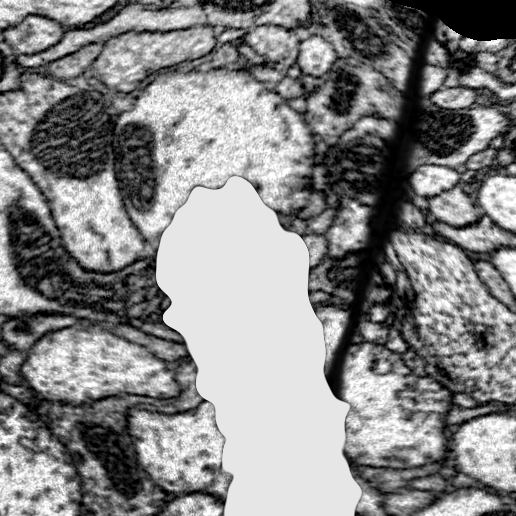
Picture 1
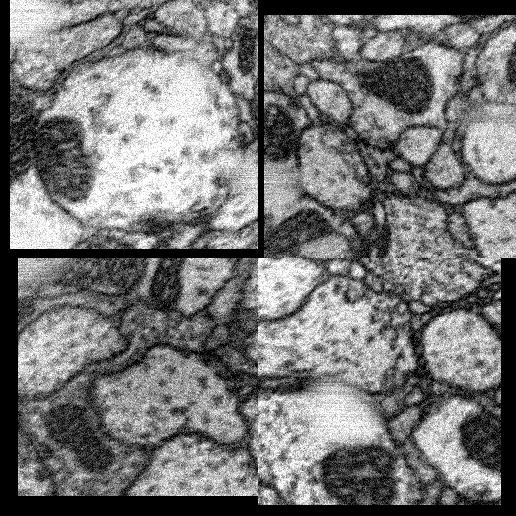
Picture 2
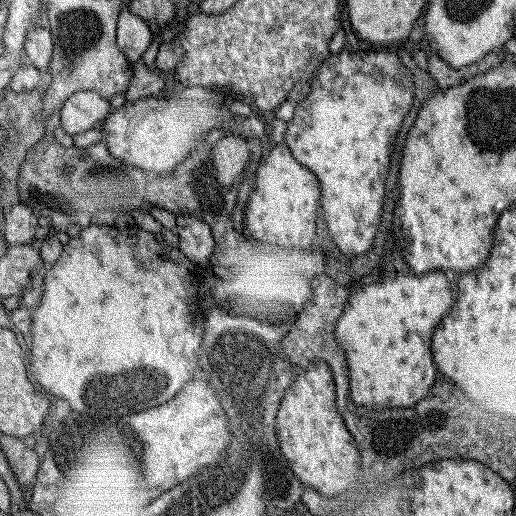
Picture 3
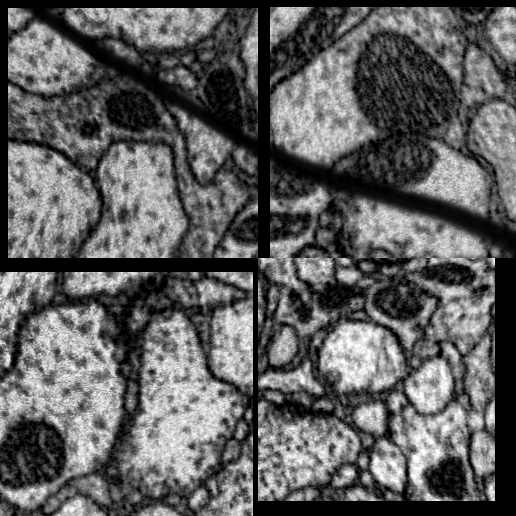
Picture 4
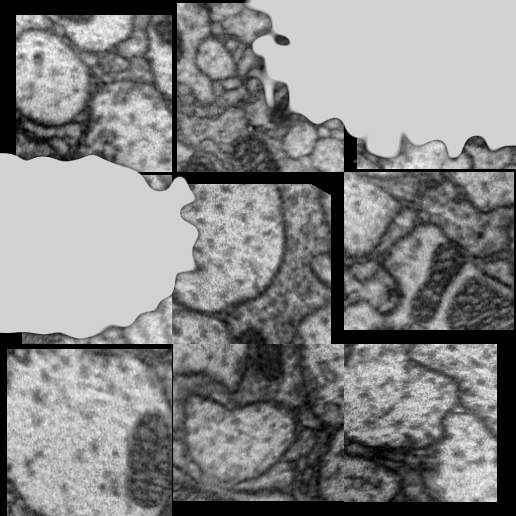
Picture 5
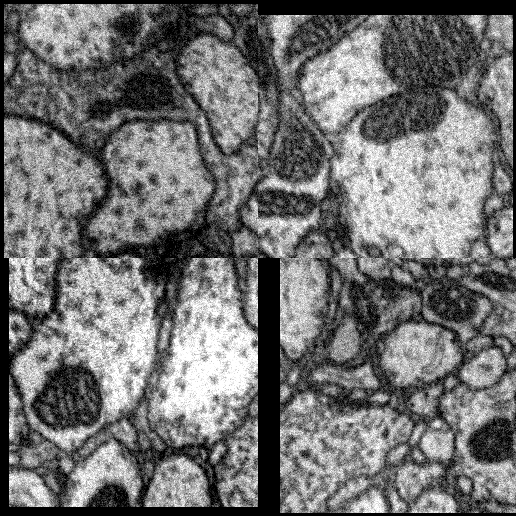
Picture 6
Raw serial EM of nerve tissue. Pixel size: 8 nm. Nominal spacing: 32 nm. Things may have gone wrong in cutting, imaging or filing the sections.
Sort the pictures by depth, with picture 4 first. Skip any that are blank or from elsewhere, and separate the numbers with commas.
4, 6, 3, 2, 1, 5

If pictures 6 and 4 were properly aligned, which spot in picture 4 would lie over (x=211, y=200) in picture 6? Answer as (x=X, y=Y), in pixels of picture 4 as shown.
(x=185, y=240)

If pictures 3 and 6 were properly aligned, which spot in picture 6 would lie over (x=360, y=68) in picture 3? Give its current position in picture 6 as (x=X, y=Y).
(x=196, y=428)

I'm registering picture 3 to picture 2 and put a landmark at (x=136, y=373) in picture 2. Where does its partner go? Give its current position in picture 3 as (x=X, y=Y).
(x=358, y=363)

